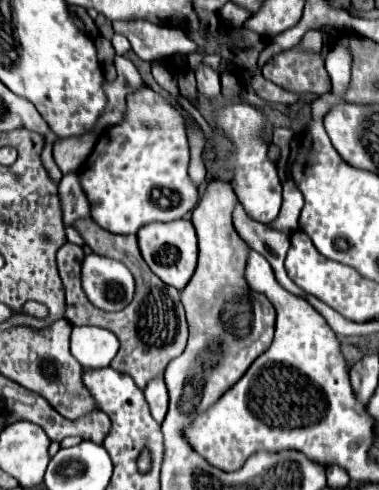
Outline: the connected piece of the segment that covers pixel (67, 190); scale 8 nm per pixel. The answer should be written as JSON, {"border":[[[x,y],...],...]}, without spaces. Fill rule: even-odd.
{"border":[[[68,173],[62,177],[60,185],[58,185],[58,195],[60,195],[60,209],[62,209],[62,221],[64,221],[64,229],[66,229],[66,239],[74,245],[80,245],[84,249],[84,253],[92,253],[90,247],[84,243],[84,239],[80,237],[80,233],[72,227],[76,219],[80,217],[90,217],[90,205],[88,199],[80,187],[78,175],[76,173]]]}

